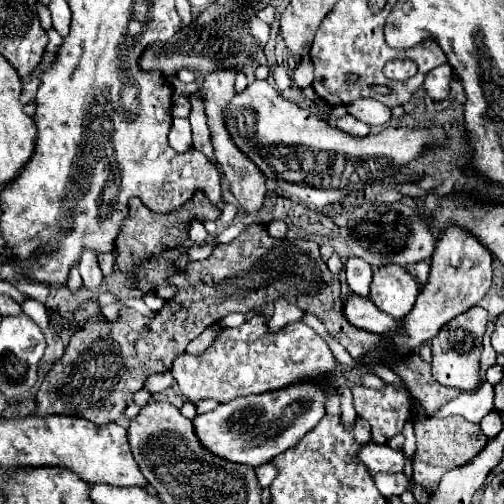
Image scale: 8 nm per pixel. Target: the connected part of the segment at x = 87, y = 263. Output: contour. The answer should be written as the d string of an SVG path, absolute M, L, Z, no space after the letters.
M83 252L83 262L79 264L79 274L83 278L85 288L95 290L103 284L103 272L99 268L99 260L93 252Z

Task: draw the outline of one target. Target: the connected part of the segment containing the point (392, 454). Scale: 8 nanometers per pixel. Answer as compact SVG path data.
M373 440L365 442L359 452L357 452L357 458L367 466L367 470L371 474L379 474L379 472L387 472L387 474L393 474L393 472L403 472L403 454L395 448L389 448L387 444L377 444Z

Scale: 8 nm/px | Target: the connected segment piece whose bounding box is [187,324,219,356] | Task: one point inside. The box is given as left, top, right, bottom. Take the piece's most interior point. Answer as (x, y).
(199, 345)

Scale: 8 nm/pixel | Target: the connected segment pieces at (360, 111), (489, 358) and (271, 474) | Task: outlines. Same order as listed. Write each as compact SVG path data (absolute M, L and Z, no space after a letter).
M359 98L347 106L347 112L369 126L380 126L391 118L390 109L373 98Z
M489 320L489 324L487 324L487 332L485 332L485 340L483 340L483 354L481 354L481 376L483 376L483 374L485 374L485 370L487 370L489 366L493 366L493 364L495 364L495 360L497 360L497 352L495 352L495 350L493 350L493 346L491 346L493 324L495 324L495 320Z
M263 464L263 466L255 468L255 472L259 474L259 484L261 484L263 488L267 488L267 486L275 480L275 476L279 474L279 470L277 470L275 464Z

